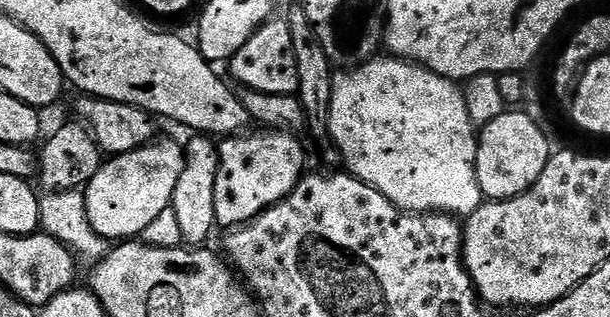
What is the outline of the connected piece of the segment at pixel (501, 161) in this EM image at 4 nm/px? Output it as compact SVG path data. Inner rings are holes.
M504 111L497 119L482 126L477 137L479 150L475 156L475 170L484 198L508 201L534 187L537 179L541 179L553 152L547 136L545 130L522 111Z

